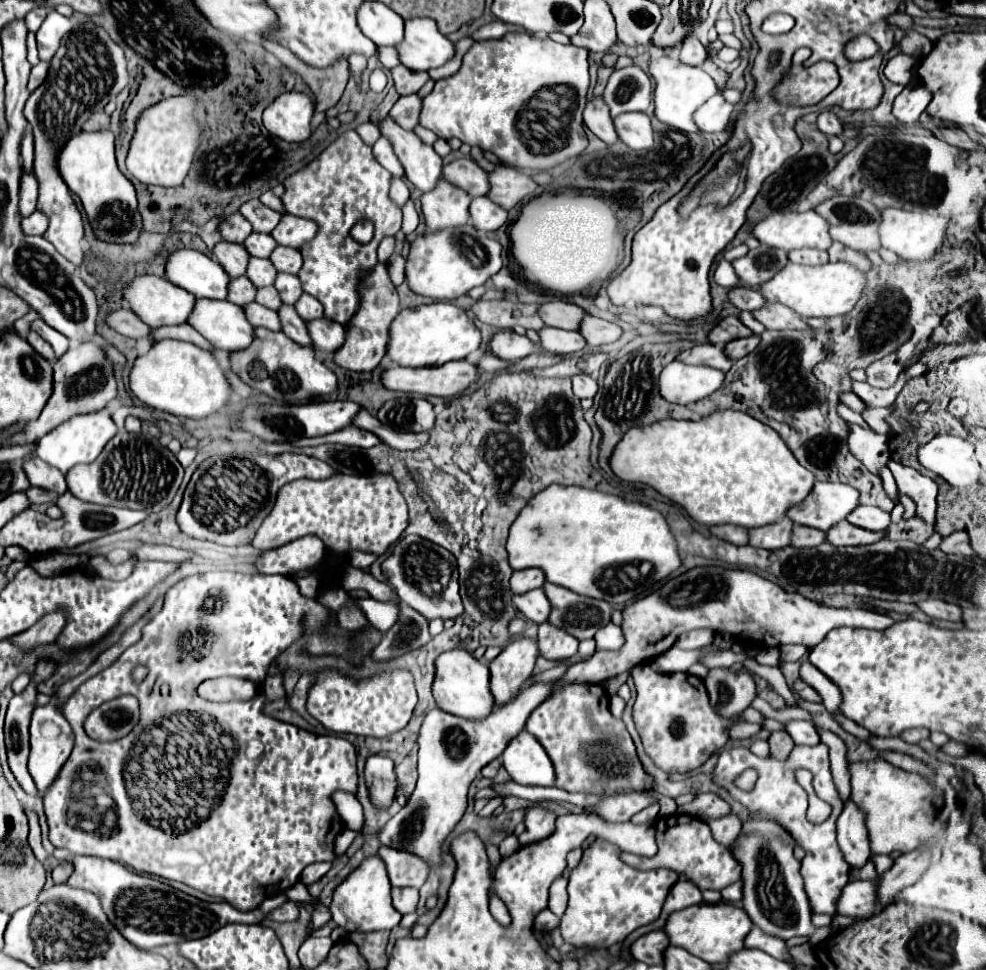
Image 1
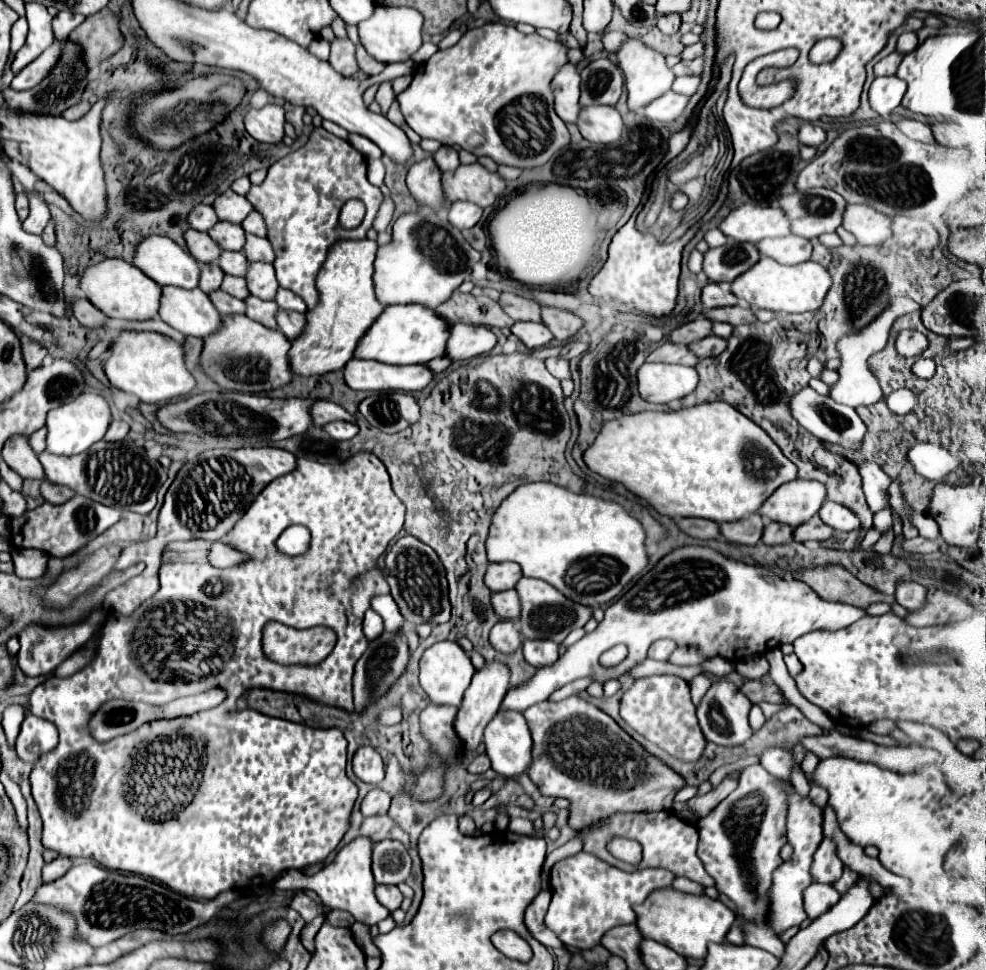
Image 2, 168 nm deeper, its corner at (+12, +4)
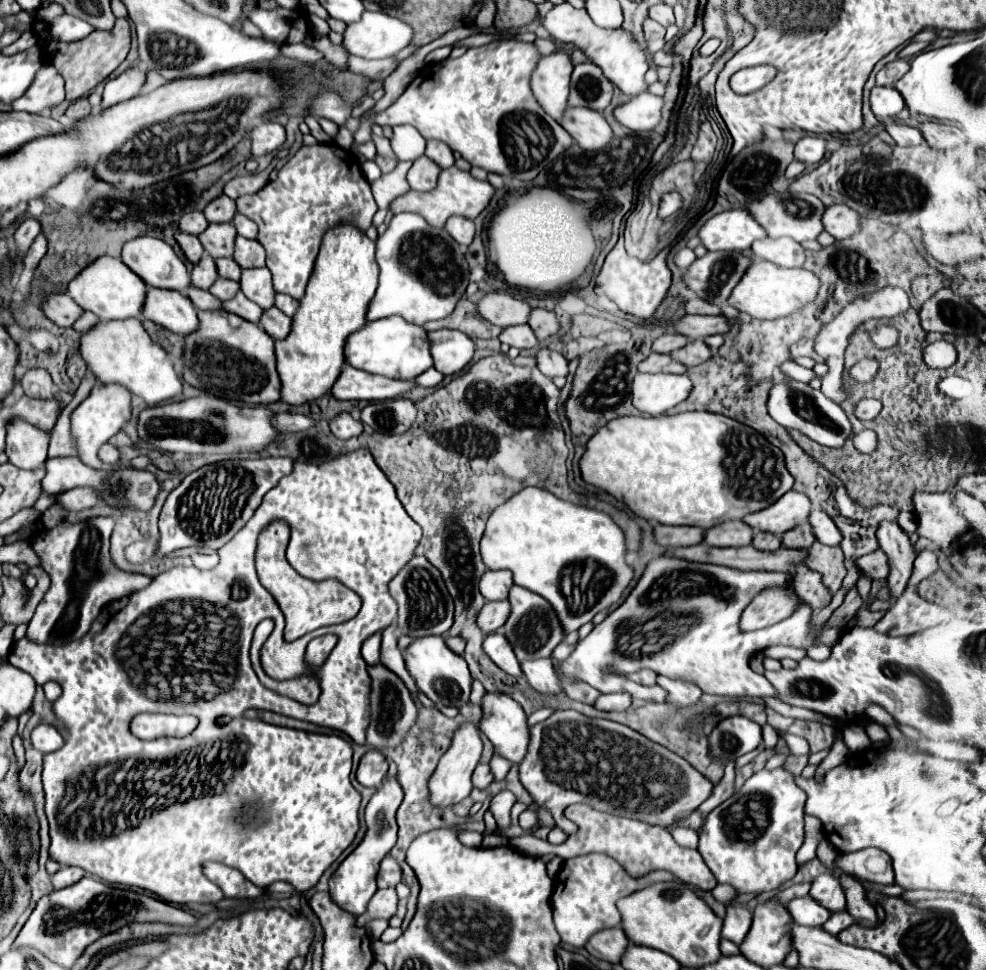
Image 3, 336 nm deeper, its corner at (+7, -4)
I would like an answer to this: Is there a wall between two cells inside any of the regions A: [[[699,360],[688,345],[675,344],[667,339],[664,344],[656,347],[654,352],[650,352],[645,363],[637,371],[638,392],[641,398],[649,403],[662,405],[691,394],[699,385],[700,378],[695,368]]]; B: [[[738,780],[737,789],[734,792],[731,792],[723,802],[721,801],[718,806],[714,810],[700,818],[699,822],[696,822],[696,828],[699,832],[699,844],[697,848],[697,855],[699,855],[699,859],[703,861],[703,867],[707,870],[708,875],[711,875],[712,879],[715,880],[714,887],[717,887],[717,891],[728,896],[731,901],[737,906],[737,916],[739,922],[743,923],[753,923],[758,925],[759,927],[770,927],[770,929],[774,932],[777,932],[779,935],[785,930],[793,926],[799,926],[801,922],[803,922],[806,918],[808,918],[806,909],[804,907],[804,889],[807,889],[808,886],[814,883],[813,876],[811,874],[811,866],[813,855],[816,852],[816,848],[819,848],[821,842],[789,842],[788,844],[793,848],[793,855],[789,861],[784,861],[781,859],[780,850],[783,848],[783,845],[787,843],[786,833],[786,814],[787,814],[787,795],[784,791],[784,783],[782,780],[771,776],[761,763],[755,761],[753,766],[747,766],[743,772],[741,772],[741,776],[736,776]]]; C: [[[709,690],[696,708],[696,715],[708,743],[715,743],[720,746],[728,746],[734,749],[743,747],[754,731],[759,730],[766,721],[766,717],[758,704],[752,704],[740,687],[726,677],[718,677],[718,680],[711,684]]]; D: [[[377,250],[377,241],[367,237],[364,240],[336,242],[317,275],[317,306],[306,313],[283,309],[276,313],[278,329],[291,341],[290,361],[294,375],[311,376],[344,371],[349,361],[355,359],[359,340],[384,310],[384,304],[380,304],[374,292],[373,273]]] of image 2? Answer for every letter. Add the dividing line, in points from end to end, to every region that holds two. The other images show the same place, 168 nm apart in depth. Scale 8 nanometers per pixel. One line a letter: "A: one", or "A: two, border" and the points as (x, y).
A: two, border (645, 361), (670, 362), (694, 367)
B: two, border (783, 860), (772, 874), (772, 885), (769, 890), (768, 926)
C: two, border (752, 704), (747, 713), (747, 721), (753, 731)
D: two, border (306, 313), (304, 330), (291, 341)

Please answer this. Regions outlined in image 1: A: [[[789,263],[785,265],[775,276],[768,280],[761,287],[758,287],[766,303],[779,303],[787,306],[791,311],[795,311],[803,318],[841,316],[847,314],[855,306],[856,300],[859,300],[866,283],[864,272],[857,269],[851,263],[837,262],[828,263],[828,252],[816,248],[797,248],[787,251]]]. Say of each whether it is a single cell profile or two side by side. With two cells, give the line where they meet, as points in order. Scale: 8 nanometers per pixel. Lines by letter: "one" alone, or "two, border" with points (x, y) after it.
A: two, border (789, 263), (794, 262), (806, 265), (827, 263)

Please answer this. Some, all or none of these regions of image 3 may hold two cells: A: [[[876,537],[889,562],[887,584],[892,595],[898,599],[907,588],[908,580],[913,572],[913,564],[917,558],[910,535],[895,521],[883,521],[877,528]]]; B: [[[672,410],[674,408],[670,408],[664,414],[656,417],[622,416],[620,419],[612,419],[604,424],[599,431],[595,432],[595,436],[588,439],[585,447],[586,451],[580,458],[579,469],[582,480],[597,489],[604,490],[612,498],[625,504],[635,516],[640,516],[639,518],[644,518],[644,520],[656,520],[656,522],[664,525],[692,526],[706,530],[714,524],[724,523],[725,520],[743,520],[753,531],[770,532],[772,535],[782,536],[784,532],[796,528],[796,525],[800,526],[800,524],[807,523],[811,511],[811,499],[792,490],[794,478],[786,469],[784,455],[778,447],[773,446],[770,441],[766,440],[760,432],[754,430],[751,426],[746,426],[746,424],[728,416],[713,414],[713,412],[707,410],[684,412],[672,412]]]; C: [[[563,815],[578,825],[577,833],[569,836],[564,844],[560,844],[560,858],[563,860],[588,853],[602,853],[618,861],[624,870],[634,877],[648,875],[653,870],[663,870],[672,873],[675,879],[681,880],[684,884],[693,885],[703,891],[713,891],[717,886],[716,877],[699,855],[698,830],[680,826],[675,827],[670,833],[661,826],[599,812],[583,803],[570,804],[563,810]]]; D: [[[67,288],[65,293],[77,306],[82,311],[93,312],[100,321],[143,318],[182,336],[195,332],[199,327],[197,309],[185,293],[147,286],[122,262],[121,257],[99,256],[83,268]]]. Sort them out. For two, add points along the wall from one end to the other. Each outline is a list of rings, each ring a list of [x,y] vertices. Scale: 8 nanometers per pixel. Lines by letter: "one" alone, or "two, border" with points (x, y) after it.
A: one
B: two, border (792, 490), (789, 490), (770, 506), (763, 507), (757, 511), (751, 511), (743, 519)
C: two, border (671, 833), (672, 837), (681, 844), (696, 849)
D: two, border (147, 286), (146, 296), (143, 300), (142, 317)

